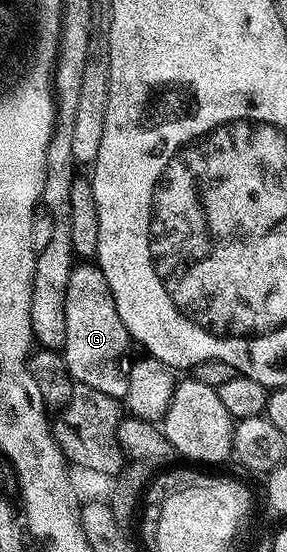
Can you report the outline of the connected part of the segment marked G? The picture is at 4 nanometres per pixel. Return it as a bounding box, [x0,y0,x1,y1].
[64,261,131,401]

